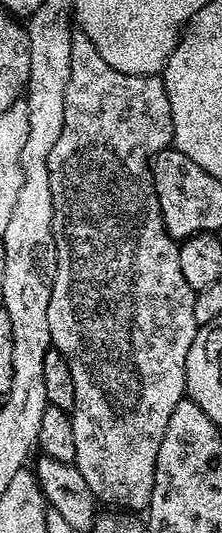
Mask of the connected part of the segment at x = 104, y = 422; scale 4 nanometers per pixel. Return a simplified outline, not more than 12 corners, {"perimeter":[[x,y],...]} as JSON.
{"perimeter":[[76,30],[49,153],[73,466],[151,506],[199,332],[159,77]]}

